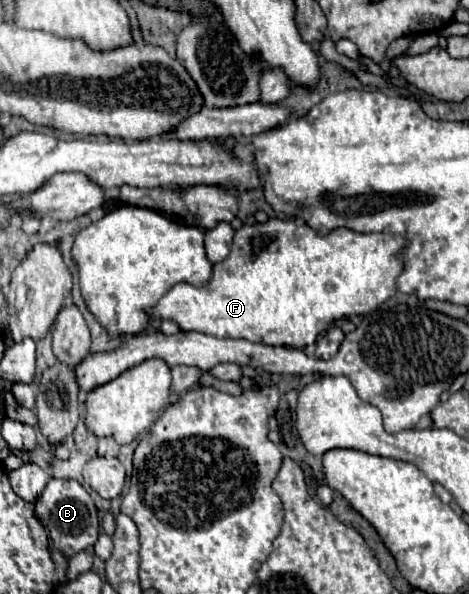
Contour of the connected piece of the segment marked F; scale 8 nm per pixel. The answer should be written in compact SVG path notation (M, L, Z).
M272 218L266 224L244 224L234 234L234 242L232 242L228 258L224 258L222 262L214 264L210 282L206 282L204 286L192 286L188 282L178 282L176 286L172 286L172 290L168 290L162 296L162 300L154 308L150 308L150 316L154 320L172 320L184 332L202 332L202 334L212 334L216 338L244 338L248 342L260 342L260 344L270 344L270 346L306 348L334 320L340 320L340 318L346 318L346 316L356 316L356 314L366 314L370 310L376 310L390 296L394 296L394 292L396 292L396 278L402 272L402 262L396 258L396 252L398 252L398 248L404 246L404 242L406 240L402 236L358 234L354 230L348 230L348 228L336 228L328 236L318 236L310 226L306 226L304 222L296 222L296 220L278 220L278 218Z

